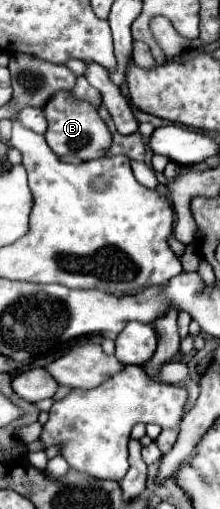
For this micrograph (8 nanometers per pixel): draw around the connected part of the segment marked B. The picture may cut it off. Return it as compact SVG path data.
M58 92L46 106L44 106L46 118L48 118L48 130L46 130L46 142L58 156L78 156L82 160L94 160L106 156L110 148L112 134L108 126L102 122L94 106L86 102L78 102L70 96L70 92Z

